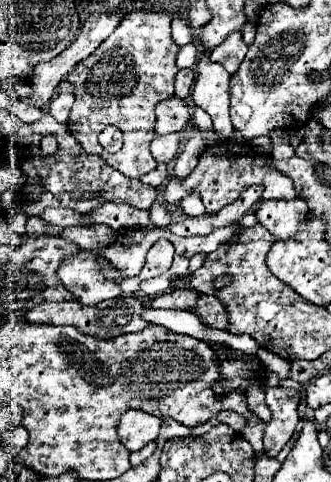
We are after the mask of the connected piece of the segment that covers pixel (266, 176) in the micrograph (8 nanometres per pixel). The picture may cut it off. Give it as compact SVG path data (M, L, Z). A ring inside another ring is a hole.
M219 141L215 145L205 147L205 151L199 155L197 167L185 179L169 175L167 185L163 189L163 201L165 203L179 203L185 197L189 197L191 193L199 193L203 205L207 207L207 213L213 215L221 207L233 203L235 199L239 199L241 191L249 189L251 185L261 185L263 187L261 201L269 201L269 199L285 199L285 201L289 201L289 199L297 197L293 181L287 175L279 173L271 165L271 157L269 155L257 153L255 147L249 145L249 143L241 145L241 143L235 143L235 141Z

